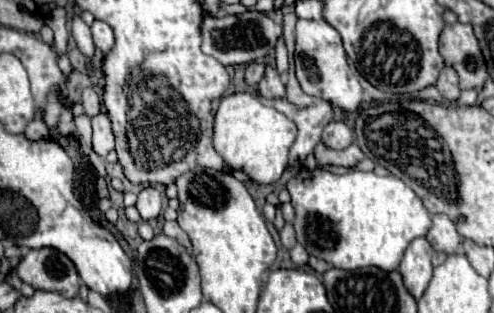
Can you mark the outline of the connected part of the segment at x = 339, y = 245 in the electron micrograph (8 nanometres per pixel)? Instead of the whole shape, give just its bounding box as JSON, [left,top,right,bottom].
[287,169,431,269]

